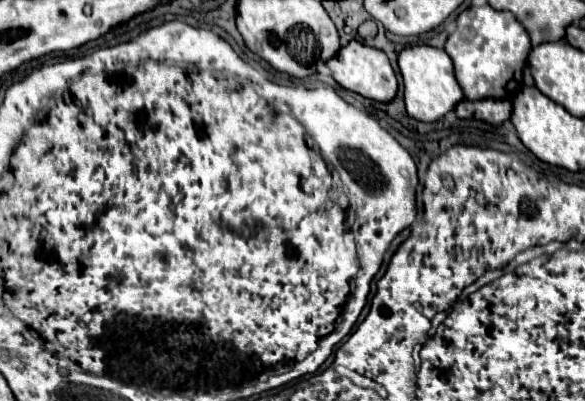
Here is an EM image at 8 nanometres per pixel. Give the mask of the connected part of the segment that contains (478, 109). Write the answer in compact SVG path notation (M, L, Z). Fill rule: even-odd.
M479 99L479 101L459 101L455 115L461 119L481 119L489 125L501 125L511 117L511 101L503 99Z

